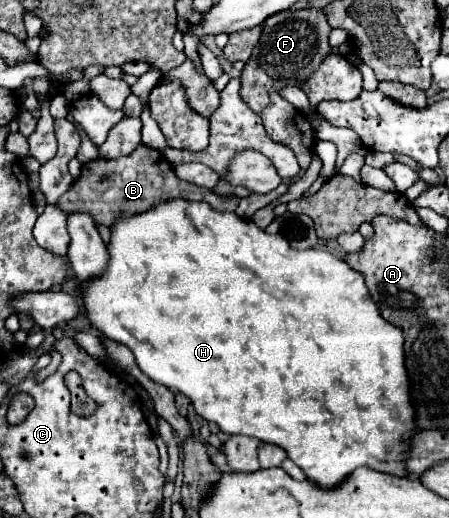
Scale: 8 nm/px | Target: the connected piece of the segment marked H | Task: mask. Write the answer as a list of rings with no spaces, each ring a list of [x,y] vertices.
[[[163,201],[163,205],[155,205],[155,209],[149,209],[147,213],[119,217],[119,221],[115,221],[111,227],[107,251],[109,263],[105,273],[89,281],[79,281],[85,317],[105,337],[129,347],[139,369],[149,379],[189,397],[195,411],[209,423],[217,423],[221,431],[255,437],[259,441],[283,447],[289,459],[299,465],[307,479],[319,487],[339,485],[351,471],[363,465],[399,477],[405,475],[405,467],[399,465],[401,451],[405,449],[403,441],[407,441],[407,437],[415,431],[415,425],[413,407],[409,401],[409,379],[405,373],[403,333],[379,315],[379,309],[367,291],[365,277],[359,271],[351,269],[345,261],[337,259],[325,249],[297,251],[287,245],[285,237],[267,235],[251,219],[243,219],[237,213],[219,213],[211,209],[211,205],[197,201]]]

